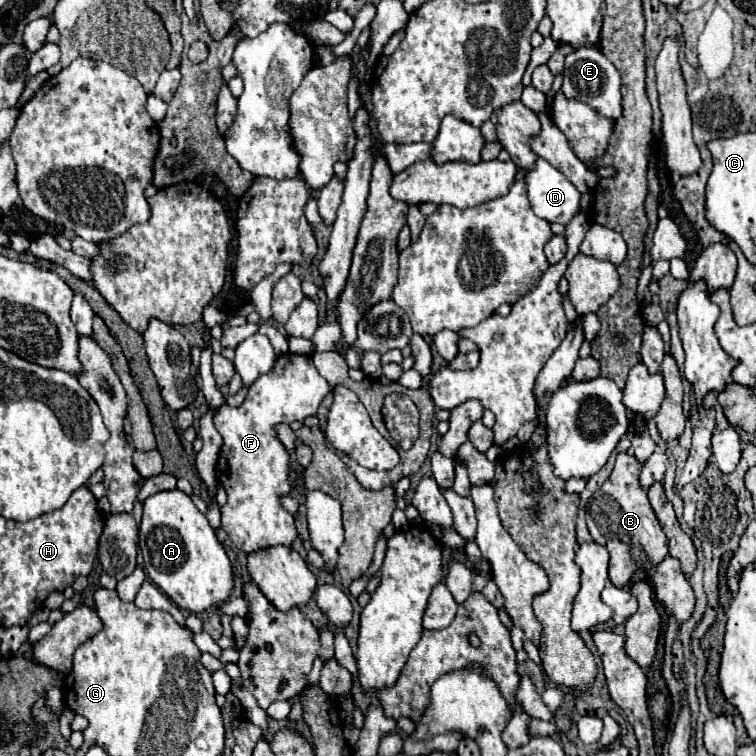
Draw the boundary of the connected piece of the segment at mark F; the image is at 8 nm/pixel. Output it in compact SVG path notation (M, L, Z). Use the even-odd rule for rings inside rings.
M285 353L277 359L273 369L265 375L261 375L251 387L245 397L245 401L239 407L231 407L229 403L223 403L221 409L215 413L215 427L223 437L223 447L219 451L219 461L217 461L217 481L223 485L227 491L227 503L221 507L221 527L233 541L237 549L243 553L251 555L259 549L275 547L275 545L287 545L291 547L293 541L297 539L297 529L295 529L295 519L291 513L287 513L281 505L281 497L291 495L293 491L293 469L291 469L291 457L283 443L277 439L277 425L279 423L293 423L301 421L309 415L315 415L321 401L329 395L331 385L317 373L313 361L309 355L293 355Z

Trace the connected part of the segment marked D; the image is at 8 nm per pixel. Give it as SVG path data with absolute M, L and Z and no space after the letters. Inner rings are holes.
M537 159L535 165L525 177L533 213L549 223L567 225L581 211L581 193L545 159Z

